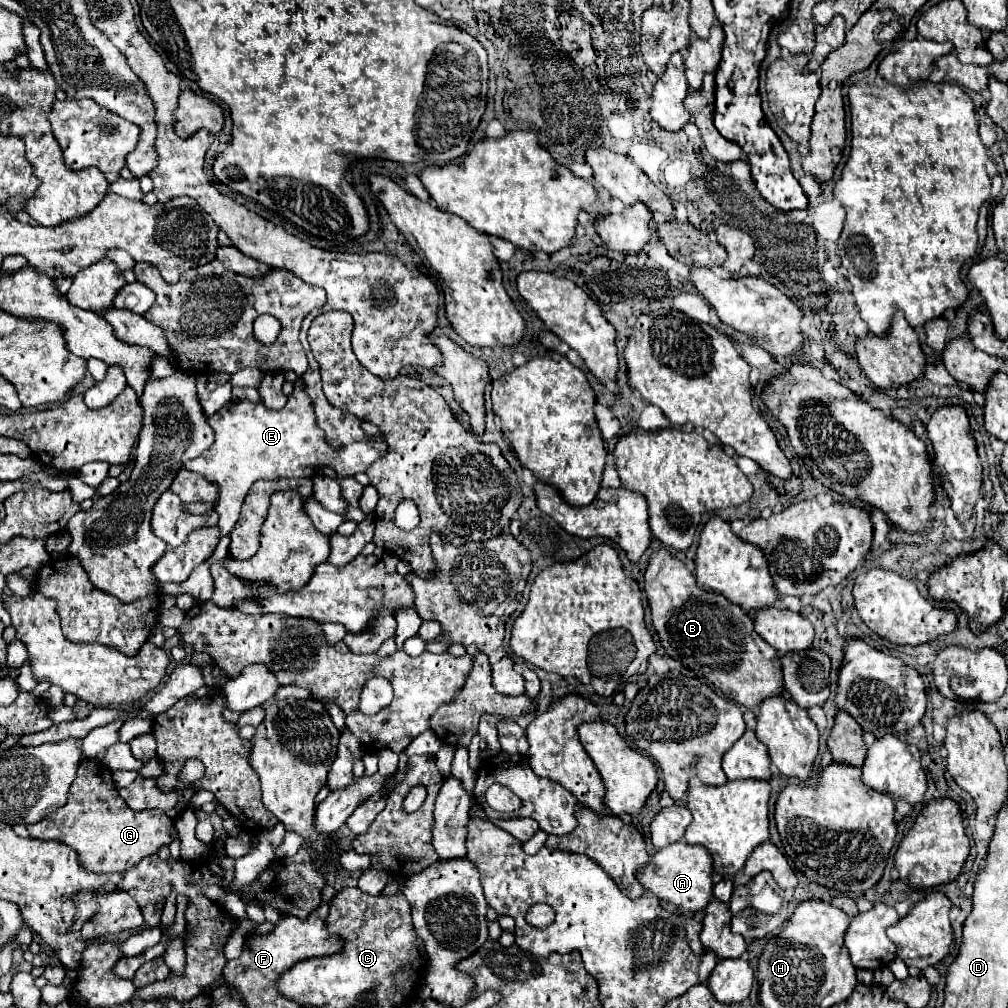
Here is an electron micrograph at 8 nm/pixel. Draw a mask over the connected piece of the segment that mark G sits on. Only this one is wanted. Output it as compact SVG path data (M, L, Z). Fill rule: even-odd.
M81 760L77 778L71 784L65 806L29 826L33 838L59 840L77 850L79 860L93 872L125 872L137 866L143 858L157 854L161 846L173 842L173 820L159 810L135 812L117 794L111 770L101 762Z

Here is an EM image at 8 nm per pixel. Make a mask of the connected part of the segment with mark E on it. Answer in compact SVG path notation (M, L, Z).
M303 378L295 380L293 390L285 408L269 410L261 402L231 400L217 414L209 418L215 430L215 442L199 458L185 464L187 470L205 476L221 488L219 502L215 506L219 514L219 536L227 536L243 504L243 498L253 482L257 480L279 480L279 478L315 478L327 476L333 480L353 478L365 472L375 460L387 452L385 442L355 442L349 446L333 448L325 442L323 430L317 426L313 402L305 390Z

